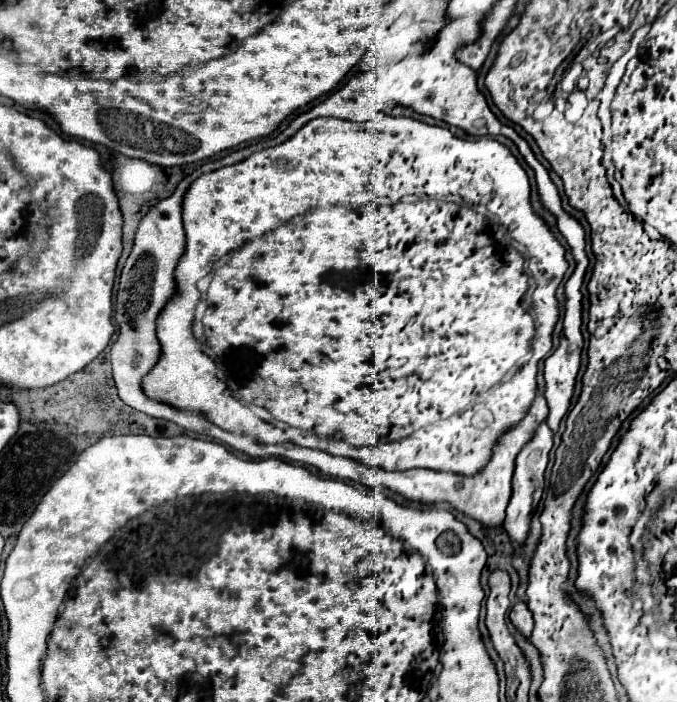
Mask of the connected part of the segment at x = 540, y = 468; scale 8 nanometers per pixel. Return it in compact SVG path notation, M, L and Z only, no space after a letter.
M543 422L541 430L537 430L537 438L533 438L533 442L529 442L529 446L525 446L525 450L521 450L521 454L517 456L517 466L515 466L515 474L513 474L513 494L507 506L507 518L503 528L509 534L511 544L525 544L527 534L529 534L529 526L531 526L531 514L533 510L539 506L541 496L543 496L543 488L545 488L545 468L549 462L549 450L553 446L553 434L549 430L549 426Z

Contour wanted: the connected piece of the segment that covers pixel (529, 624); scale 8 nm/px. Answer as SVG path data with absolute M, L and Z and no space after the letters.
M519 602L519 606L513 606L509 618L511 618L513 626L529 640L531 638L531 630L533 630L533 616L531 616L527 604Z

